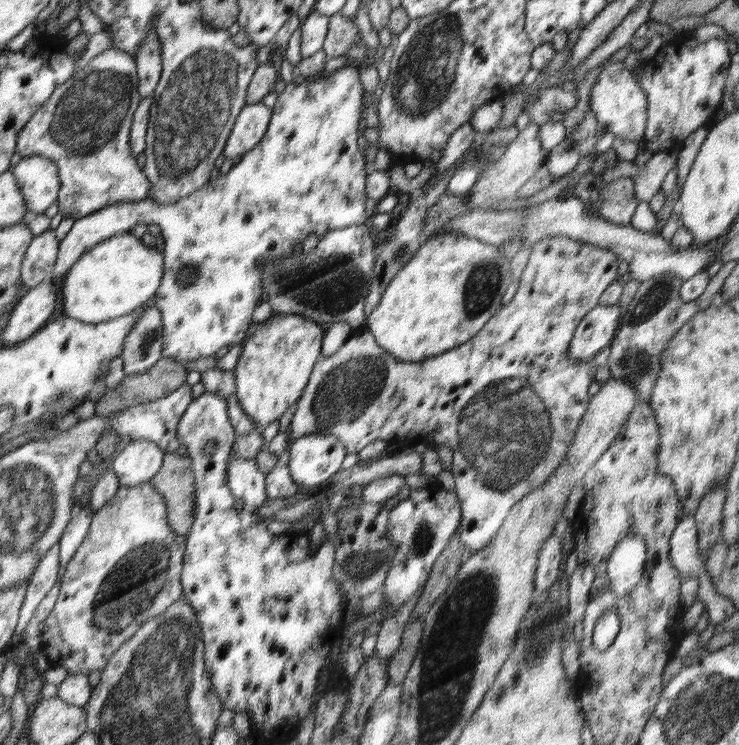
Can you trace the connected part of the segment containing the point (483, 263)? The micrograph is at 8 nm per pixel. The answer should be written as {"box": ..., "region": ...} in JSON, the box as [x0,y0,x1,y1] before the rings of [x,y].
{"box":[365,233,513,362],"region":[[[440,233],[422,243],[415,255],[392,277],[378,304],[365,320],[375,341],[404,362],[420,362],[468,342],[502,306],[503,294],[513,281],[510,259],[500,247],[477,238]]]}

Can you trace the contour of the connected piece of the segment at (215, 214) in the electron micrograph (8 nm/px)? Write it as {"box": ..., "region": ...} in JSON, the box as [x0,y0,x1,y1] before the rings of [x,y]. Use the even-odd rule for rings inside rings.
{"box":[52,67,370,363],"region":[[[342,67],[334,72],[328,74],[324,78],[320,79],[315,76],[311,79],[307,79],[306,82],[296,85],[296,83],[290,81],[287,85],[284,85],[283,91],[275,98],[274,105],[271,107],[272,116],[268,130],[265,135],[260,139],[260,142],[252,150],[249,150],[246,154],[242,155],[240,162],[236,164],[229,164],[225,170],[221,170],[214,178],[209,180],[202,189],[194,191],[194,193],[180,199],[178,202],[170,204],[158,204],[152,199],[144,199],[139,201],[130,201],[123,203],[116,203],[112,206],[97,210],[92,214],[79,218],[74,221],[71,230],[68,232],[66,237],[60,242],[58,249],[57,259],[52,269],[52,276],[54,280],[61,279],[69,268],[94,245],[100,244],[100,242],[108,240],[113,236],[122,233],[130,232],[131,228],[134,228],[136,224],[159,224],[161,228],[161,234],[169,242],[164,251],[165,263],[158,290],[152,297],[152,304],[158,307],[161,312],[162,319],[162,352],[163,358],[174,358],[176,361],[184,363],[191,360],[197,360],[198,358],[206,358],[212,356],[212,354],[218,352],[222,346],[227,344],[238,344],[243,342],[248,332],[253,328],[254,323],[252,321],[252,313],[260,296],[261,291],[261,280],[262,271],[255,265],[255,260],[258,257],[266,257],[268,261],[274,259],[280,259],[283,262],[283,258],[294,255],[294,245],[303,242],[303,240],[309,234],[317,234],[318,238],[325,235],[330,230],[336,230],[350,226],[354,224],[362,224],[366,219],[366,179],[370,172],[370,169],[366,168],[366,159],[363,157],[363,151],[358,147],[356,140],[358,138],[359,121],[360,121],[360,108],[361,108],[361,97],[363,96],[363,86],[359,79],[360,73],[357,68],[354,67]],[[184,267],[192,267],[195,272],[195,278],[187,280],[185,284],[177,284],[177,274]]]}

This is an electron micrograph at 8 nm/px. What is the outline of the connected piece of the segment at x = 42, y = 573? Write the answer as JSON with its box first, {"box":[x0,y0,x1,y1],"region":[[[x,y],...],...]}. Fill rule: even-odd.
{"box":[12,544,60,644],"region":[[[56,544],[41,558],[36,572],[29,578],[29,583],[27,584],[29,592],[27,592],[24,604],[22,605],[21,620],[19,621],[18,628],[14,631],[14,638],[12,638],[14,644],[18,644],[18,636],[23,633],[36,607],[59,579],[58,572],[60,571],[60,567],[59,546]]]}

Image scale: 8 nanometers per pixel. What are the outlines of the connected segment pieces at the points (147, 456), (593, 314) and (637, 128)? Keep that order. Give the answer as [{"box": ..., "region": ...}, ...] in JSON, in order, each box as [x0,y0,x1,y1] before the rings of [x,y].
[{"box":[112,439,165,486],"region":[[[144,439],[131,441],[112,460],[120,486],[138,486],[160,471],[165,453],[154,443]]]},{"box":[570,303,620,364],"region":[[[619,303],[596,305],[576,327],[570,343],[570,356],[591,364],[596,354],[615,337],[620,318]]]},{"box":[589,61,647,142],"region":[[[623,61],[606,63],[601,68],[596,83],[590,90],[589,110],[597,117],[605,130],[613,132],[618,138],[640,142],[645,135],[647,123],[647,96],[639,85],[632,70]]]}]

